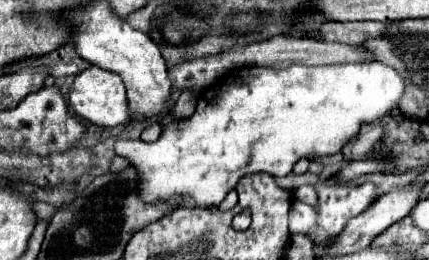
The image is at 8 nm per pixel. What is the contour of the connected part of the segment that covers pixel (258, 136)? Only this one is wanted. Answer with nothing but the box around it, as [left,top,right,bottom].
[115,62,403,206]

